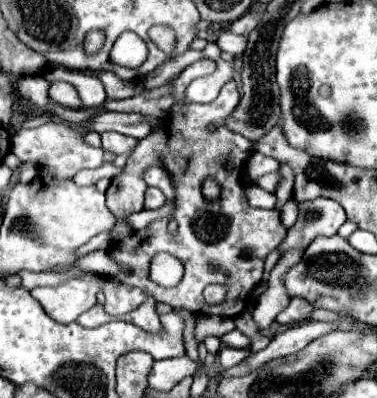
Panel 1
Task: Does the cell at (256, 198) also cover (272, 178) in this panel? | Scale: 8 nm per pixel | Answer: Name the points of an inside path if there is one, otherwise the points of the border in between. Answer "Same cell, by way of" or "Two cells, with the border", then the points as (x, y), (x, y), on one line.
Two cells, with the border (254, 182), (256, 185), (258, 185), (258, 187), (262, 187), (262, 189), (265, 189), (270, 193), (274, 192)

